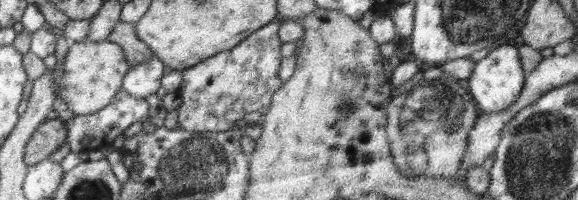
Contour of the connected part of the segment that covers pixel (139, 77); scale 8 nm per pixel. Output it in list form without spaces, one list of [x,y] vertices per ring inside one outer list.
[[[152,56],[148,61],[139,63],[126,72],[121,89],[139,98],[145,98],[148,94],[159,94],[164,68],[165,65],[156,56]]]

